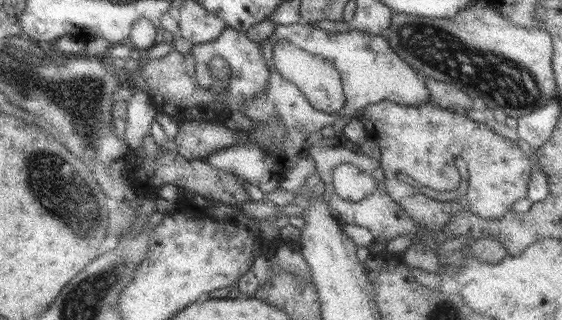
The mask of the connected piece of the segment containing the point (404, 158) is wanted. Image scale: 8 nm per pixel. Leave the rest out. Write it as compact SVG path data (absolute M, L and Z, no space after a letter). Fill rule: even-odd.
M381 100L366 105L356 118L362 122L368 138L378 145L385 191L424 233L442 231L451 216L462 211L472 212L486 220L500 218L512 211L514 202L527 197L531 161L526 154L516 141L494 133L490 127L462 115L461 111L430 103L403 105ZM456 157L464 159L467 164L468 182L463 198L434 200L418 194L397 179L396 173L403 172L432 190L454 190L459 185L459 172L454 164Z

